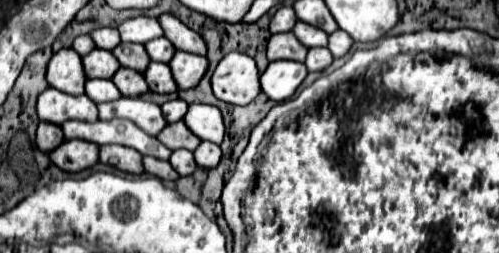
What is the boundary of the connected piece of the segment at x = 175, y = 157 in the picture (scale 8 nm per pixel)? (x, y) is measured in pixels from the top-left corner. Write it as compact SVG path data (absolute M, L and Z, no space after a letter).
M177 149L173 151L169 163L173 165L173 169L179 173L179 175L191 175L195 169L197 169L197 163L193 159L193 153L187 151L187 149Z

